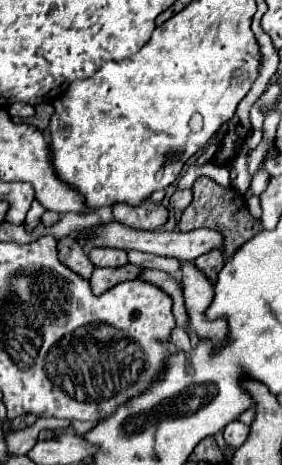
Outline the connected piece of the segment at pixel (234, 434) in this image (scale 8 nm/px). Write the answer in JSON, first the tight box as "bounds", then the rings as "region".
{"bounds":[224,420,250,448],"region":[[[236,420],[224,428],[224,440],[232,448],[240,448],[246,442],[248,434],[250,434],[250,428],[246,424],[242,424],[240,420]]]}

